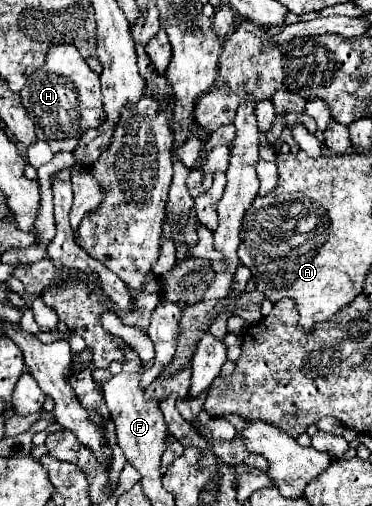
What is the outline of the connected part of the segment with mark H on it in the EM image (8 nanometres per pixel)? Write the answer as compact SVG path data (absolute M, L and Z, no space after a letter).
M67 43L51 45L45 65L27 79L21 101L35 123L37 139L47 141L53 153L75 151L79 135L101 125L103 97L99 91L99 75L93 73L79 51Z

